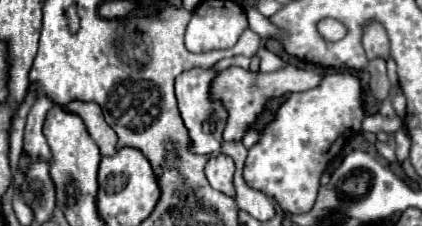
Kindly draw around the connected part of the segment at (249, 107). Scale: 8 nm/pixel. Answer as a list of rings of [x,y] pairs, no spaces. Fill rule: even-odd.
[[[284,65],[282,69],[272,71],[272,73],[254,73],[254,71],[246,71],[240,67],[230,67],[230,69],[220,71],[212,83],[212,95],[214,95],[214,99],[224,103],[224,107],[228,109],[228,115],[230,115],[226,131],[224,131],[224,141],[240,143],[242,137],[246,135],[246,131],[250,129],[250,125],[254,125],[258,115],[264,111],[264,103],[268,99],[282,97],[284,93],[288,92],[314,89],[316,85],[320,85],[321,81],[322,75],[316,69],[298,69],[294,65]]]

